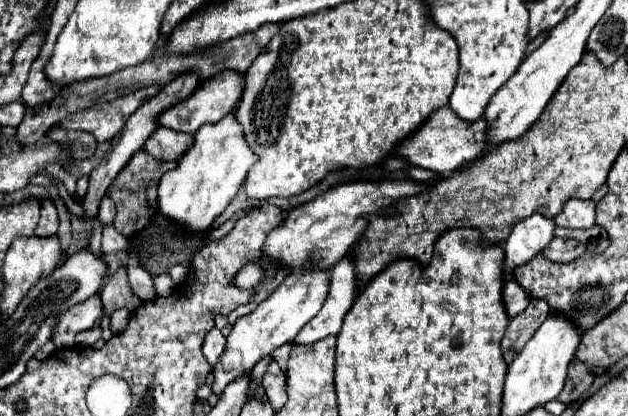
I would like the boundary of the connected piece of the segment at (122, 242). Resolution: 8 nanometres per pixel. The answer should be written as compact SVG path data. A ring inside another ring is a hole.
M106 225L102 231L102 247L106 253L116 253L116 251L126 251L130 241L122 235L118 235L118 231L112 225Z

